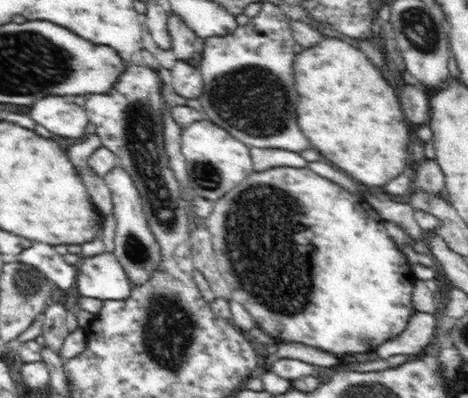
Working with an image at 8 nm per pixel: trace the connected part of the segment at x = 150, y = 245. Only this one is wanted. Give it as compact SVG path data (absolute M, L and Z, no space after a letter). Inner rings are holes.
M101 145L90 156L87 165L91 172L104 178L113 201L113 215L117 219L115 231L115 258L121 264L123 271L131 285L143 285L151 279L151 273L159 269L162 254L159 242L149 228L147 217L143 210L143 201L139 196L139 189L135 188L131 176L118 165L117 156L109 148Z

